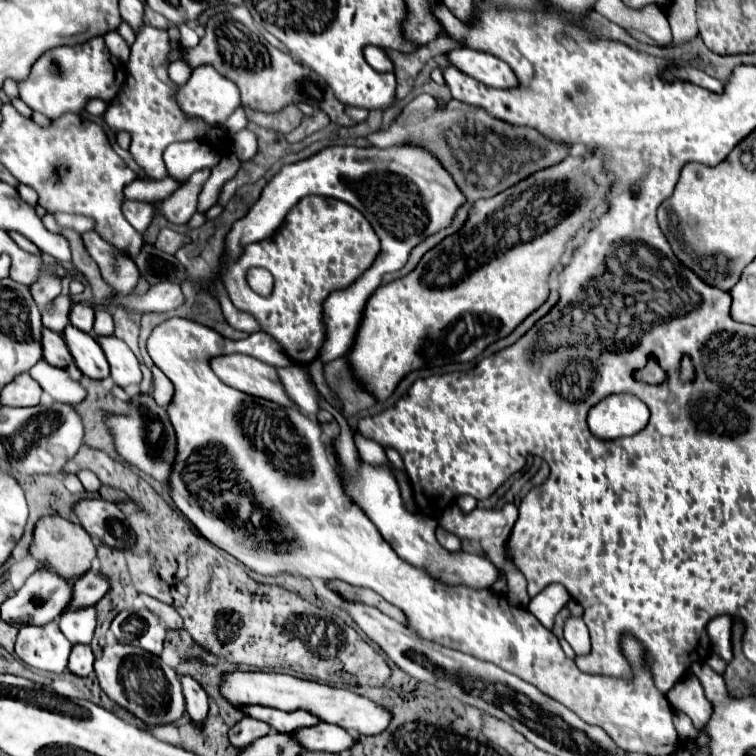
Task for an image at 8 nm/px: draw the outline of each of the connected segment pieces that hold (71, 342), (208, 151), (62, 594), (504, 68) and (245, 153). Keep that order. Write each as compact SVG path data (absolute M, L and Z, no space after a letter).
M68 324L62 332L62 338L72 354L74 364L78 366L78 370L84 376L88 376L92 380L102 380L102 378L110 376L106 356L102 354L102 348L98 346L98 342L90 334L80 332Z
M204 140L176 142L166 148L168 174L178 180L188 180L192 172L214 166L214 150Z
M38 568L28 580L26 584L14 594L10 596L4 604L2 604L2 618L8 624L14 624L16 628L22 624L36 624L36 626L44 626L48 622L52 622L54 618L58 618L70 602L72 596L72 584L64 578L60 578L58 574L54 574L48 568Z
M454 48L446 56L454 68L458 68L460 72L476 78L478 82L490 88L510 88L516 86L518 82L514 72L508 68L508 64L492 54L476 52L470 48Z
M244 130L234 136L234 154L240 160L250 160L252 156L256 156L256 152L258 152L258 138L252 132Z

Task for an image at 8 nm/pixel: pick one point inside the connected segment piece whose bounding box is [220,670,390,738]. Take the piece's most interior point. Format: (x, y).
(358, 715)

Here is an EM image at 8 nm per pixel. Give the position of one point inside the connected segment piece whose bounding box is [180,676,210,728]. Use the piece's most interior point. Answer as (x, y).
(197, 705)

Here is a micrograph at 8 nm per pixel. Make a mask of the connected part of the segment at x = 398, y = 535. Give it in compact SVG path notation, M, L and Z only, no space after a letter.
M342 424L342 432L336 438L336 454L340 456L340 462L346 468L346 480L342 480L348 496L366 512L366 516L372 520L372 524L378 528L378 532L384 536L384 540L392 546L392 550L410 562L412 566L424 570L436 580L448 582L452 586L468 586L476 590L490 588L494 580L498 578L498 568L484 556L468 554L468 552L450 552L442 548L434 536L434 530L438 526L436 520L424 516L424 514L410 514L404 508L404 502L400 498L398 482L388 466L370 466L358 458L352 432L348 424Z

